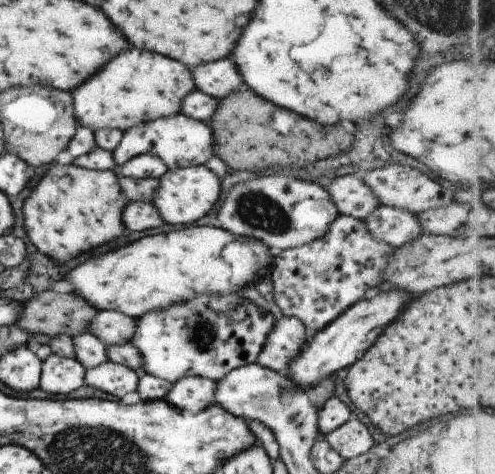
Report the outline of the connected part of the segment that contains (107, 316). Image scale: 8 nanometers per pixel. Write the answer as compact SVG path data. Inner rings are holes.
M99 311L89 323L88 332L107 345L130 342L136 329L136 320L119 311Z

